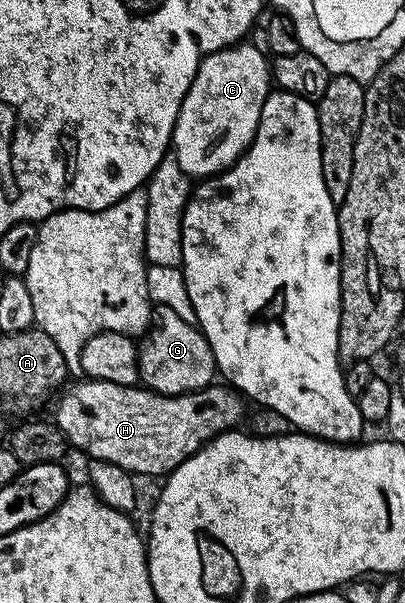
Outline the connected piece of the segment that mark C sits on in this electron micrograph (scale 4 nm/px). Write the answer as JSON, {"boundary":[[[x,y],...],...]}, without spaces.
{"boundary":[[[243,40],[237,46],[229,46],[205,55],[184,96],[174,125],[172,153],[180,168],[185,174],[190,175],[191,179],[212,178],[215,174],[227,170],[250,147],[250,141],[253,140],[256,128],[260,124],[260,112],[264,108],[264,100],[272,92],[272,66],[261,49],[258,51],[248,43],[249,41]]]}

